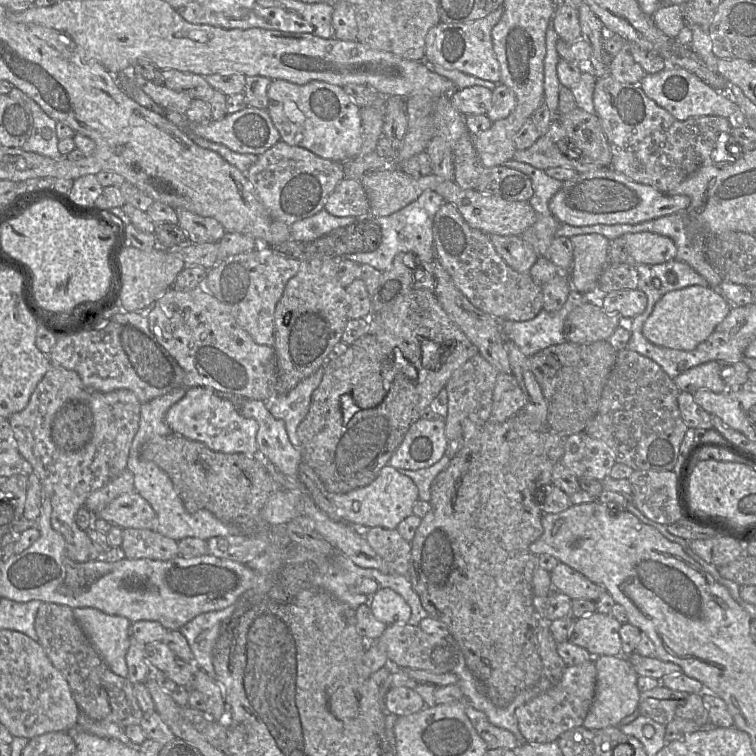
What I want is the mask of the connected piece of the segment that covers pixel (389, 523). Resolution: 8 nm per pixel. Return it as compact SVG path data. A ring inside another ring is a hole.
M384 466L369 485L344 494L333 494L332 500L340 510L343 521L359 529L383 527L397 529L398 524L413 514L413 506L419 500L419 490L414 481L396 468Z

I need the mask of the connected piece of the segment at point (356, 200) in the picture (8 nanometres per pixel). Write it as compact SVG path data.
M344 178L329 195L324 210L337 217L357 217L370 214L370 205L361 183Z

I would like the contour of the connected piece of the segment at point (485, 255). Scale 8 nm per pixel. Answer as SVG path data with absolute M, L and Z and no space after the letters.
M444 203L433 220L436 259L458 290L478 309L498 320L528 321L543 310L542 285L511 268L496 252L488 235L469 226L457 208Z

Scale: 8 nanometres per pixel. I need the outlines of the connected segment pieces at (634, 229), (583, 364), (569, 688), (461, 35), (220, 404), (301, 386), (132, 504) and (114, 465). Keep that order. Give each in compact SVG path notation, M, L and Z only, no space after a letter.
M688 210L679 211L673 214L665 215L665 216L662 216L653 220L645 221L635 225L595 224L590 226L573 226L573 225L561 223L557 231L557 236L563 235L571 238L572 236L578 235L578 234L596 233L596 234L601 234L605 236L609 240L613 240L615 238L621 237L622 235L629 234L629 233L637 233L637 232L652 232L652 233L660 234L672 239L678 248L675 259L686 262L688 265L690 265L698 274L700 274L702 277L704 277L707 280L707 282L712 288L718 288L720 284L724 281L721 275L707 261L704 253L705 231L701 229L700 226L695 224L694 221L691 220Z
M607 341L591 344L563 344L549 346L529 357L529 366L534 374L548 406L547 423L550 430L561 436L584 432L587 425L596 415L600 398L606 381L613 369L618 351Z
M594 658L578 665L567 666L554 686L519 706L515 716L527 743L557 741L564 732L582 726L594 700L596 677Z
M502 9L466 23L440 22L433 26L425 37L425 59L448 70L458 70L495 84L501 83L500 65L493 49L491 33L501 18Z
M187 388L185 395L167 411L165 420L172 433L203 443L213 451L259 456L257 422L242 416L229 397L209 388Z
M321 367L314 374L302 380L286 394L276 393L268 399L262 400L270 414L283 421L290 442L300 449L301 443L297 428L306 417L311 403L311 396L319 386L324 373Z
M137 492L120 495L96 512L96 517L123 529L156 530L157 516L151 505Z
M52 364L33 391L27 406L8 419L13 430L13 442L39 477L42 488L50 499L51 525L65 539L67 556L75 562L101 559L101 551L76 524L76 513L85 506L93 491L100 489L127 469L131 444L139 429L140 411L141 403L132 391L93 390L83 383L75 371Z

